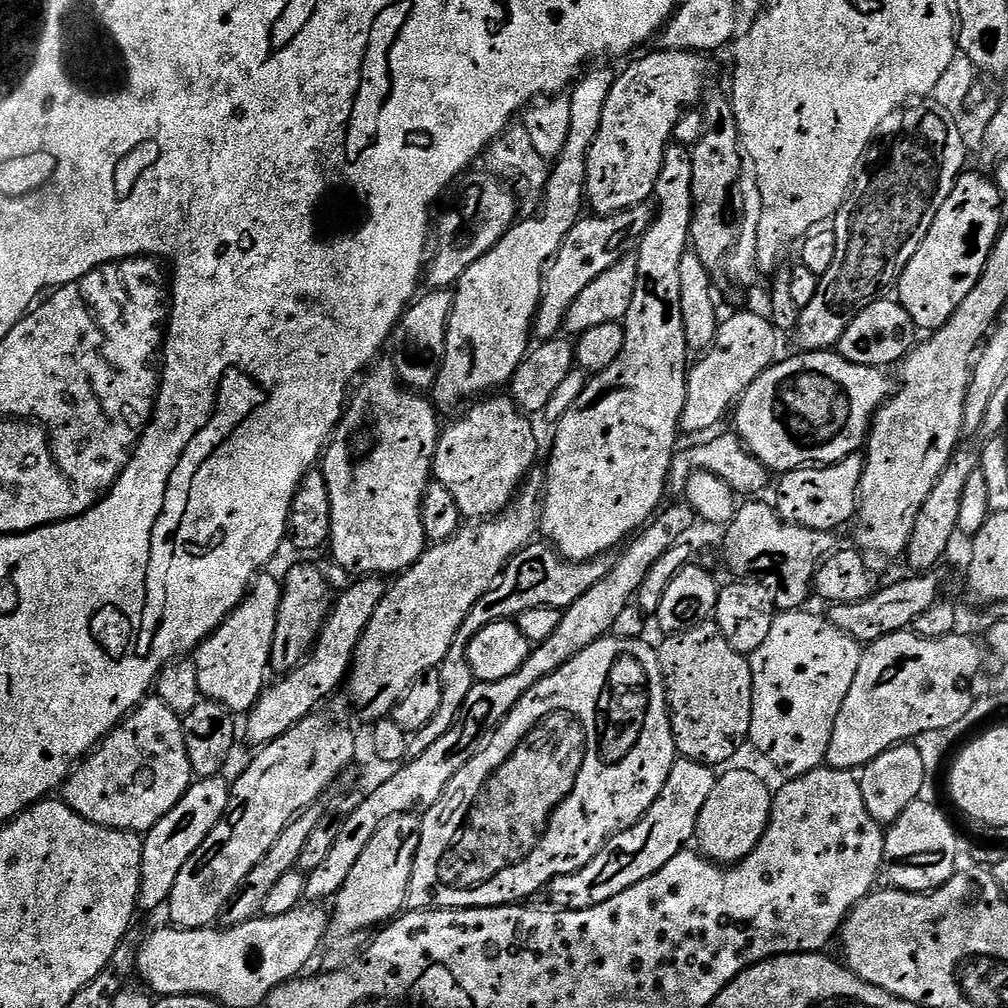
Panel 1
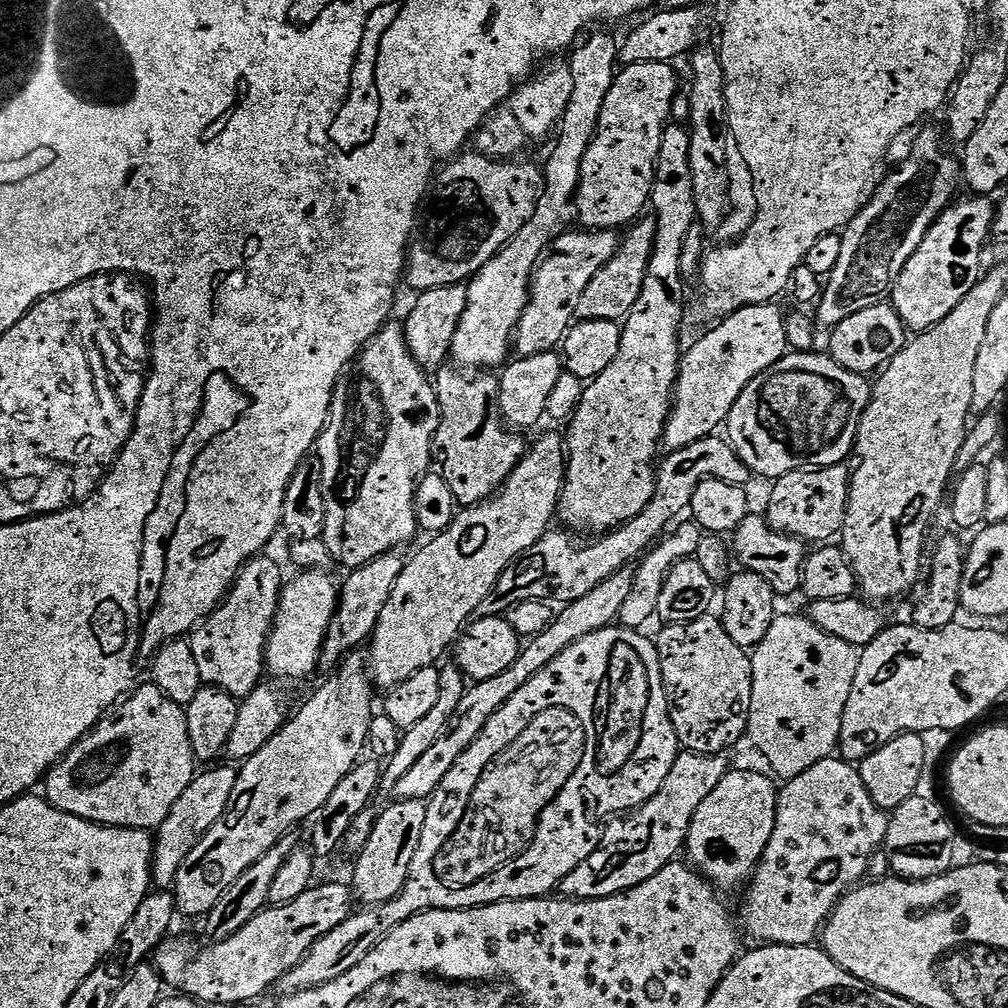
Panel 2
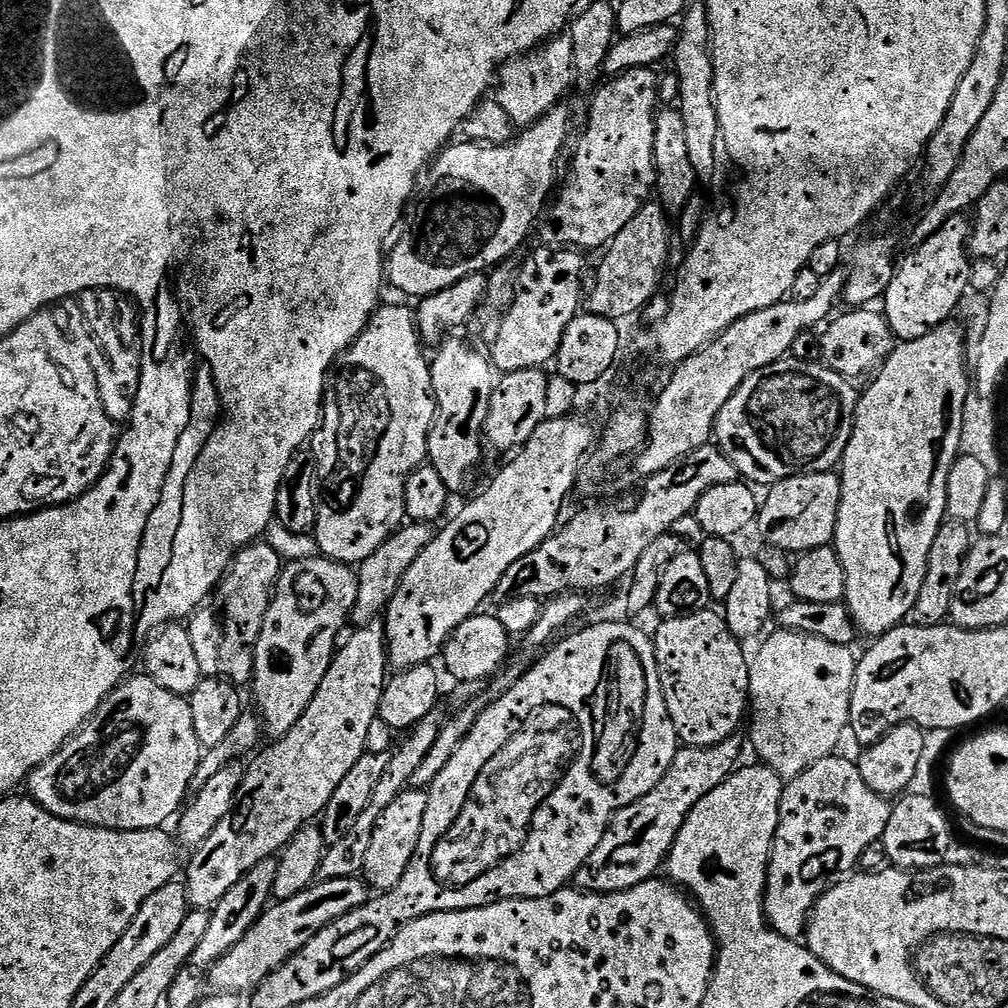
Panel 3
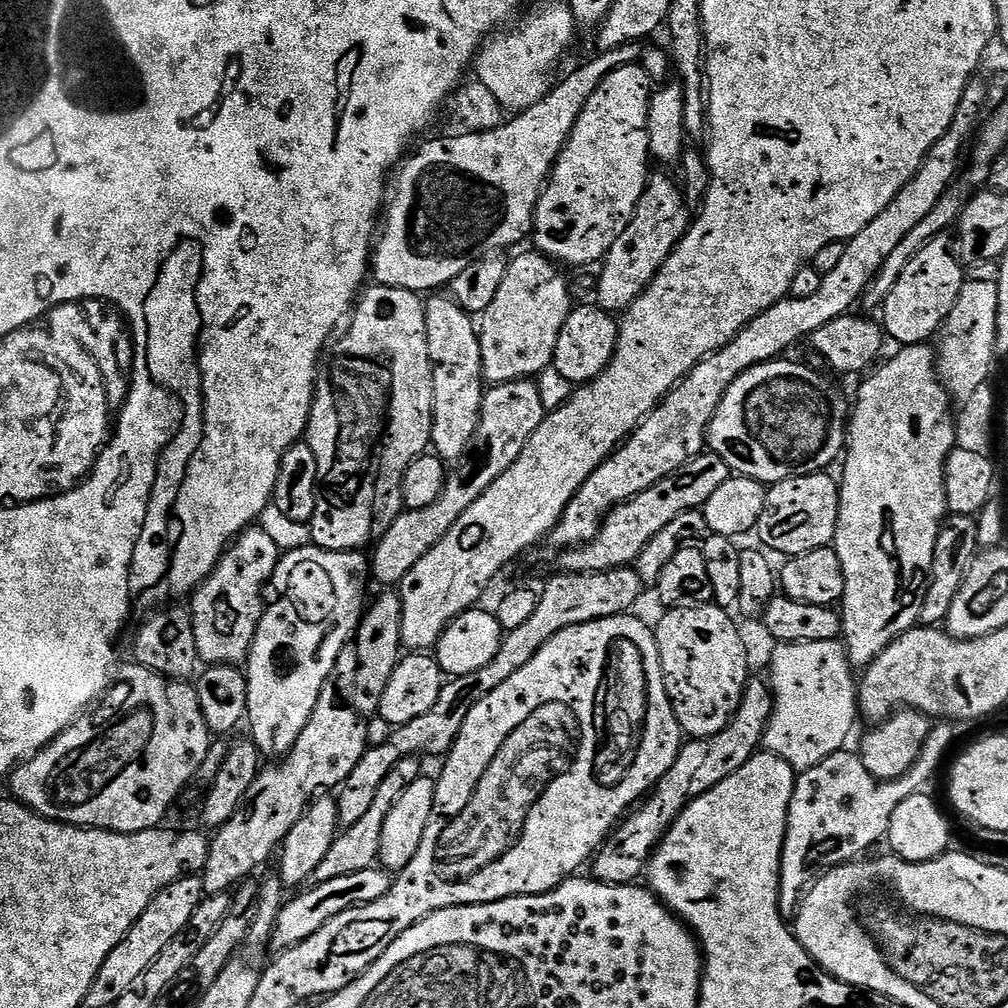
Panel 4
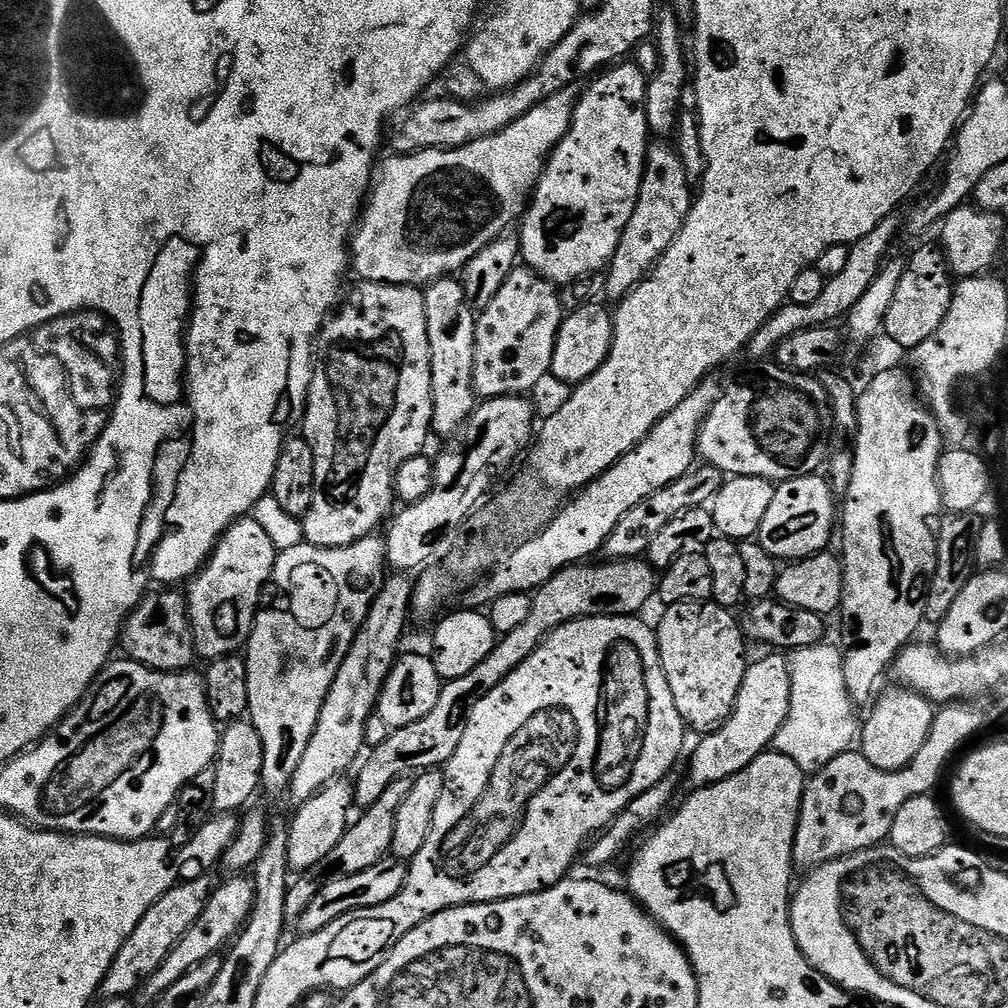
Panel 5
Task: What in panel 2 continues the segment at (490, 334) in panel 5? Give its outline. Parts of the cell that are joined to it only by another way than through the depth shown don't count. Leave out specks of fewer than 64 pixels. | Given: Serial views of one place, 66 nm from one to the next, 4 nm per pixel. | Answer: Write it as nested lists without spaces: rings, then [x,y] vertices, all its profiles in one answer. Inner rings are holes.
[[[612,230],[565,231],[556,237],[554,251],[541,259],[532,278],[528,294],[528,309],[516,328],[514,348],[520,356],[533,356],[557,351],[563,345],[568,329],[577,319],[578,298],[586,286],[614,258],[620,249],[621,237]]]

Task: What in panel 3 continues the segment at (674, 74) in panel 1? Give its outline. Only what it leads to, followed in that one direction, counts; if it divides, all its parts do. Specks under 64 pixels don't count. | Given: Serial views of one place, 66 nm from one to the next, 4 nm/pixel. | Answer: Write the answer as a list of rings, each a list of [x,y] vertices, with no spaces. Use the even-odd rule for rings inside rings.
[[[630,68],[619,76],[609,79],[608,85],[597,94],[588,112],[588,125],[576,144],[568,177],[559,185],[560,197],[547,209],[548,229],[545,241],[573,250],[589,250],[612,243],[622,226],[638,214],[644,204],[649,203],[656,186],[656,163],[654,162],[654,126],[656,125],[656,76],[652,68]]]

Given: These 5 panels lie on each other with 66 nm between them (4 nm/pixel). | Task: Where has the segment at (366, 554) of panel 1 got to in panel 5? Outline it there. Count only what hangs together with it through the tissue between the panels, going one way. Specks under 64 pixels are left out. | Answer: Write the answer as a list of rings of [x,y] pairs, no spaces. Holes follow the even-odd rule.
[[[371,282],[357,283],[357,288],[343,297],[342,303],[325,320],[320,335],[314,345],[312,361],[312,381],[308,387],[308,401],[304,403],[302,435],[304,441],[314,450],[314,494],[310,498],[308,512],[302,517],[304,539],[307,543],[319,548],[341,548],[353,544],[364,536],[377,531],[380,523],[383,525],[393,511],[392,504],[396,500],[396,471],[406,458],[421,455],[425,451],[424,443],[432,432],[432,371],[430,370],[430,338],[426,334],[426,306],[424,294],[419,287],[411,284],[373,284]]]

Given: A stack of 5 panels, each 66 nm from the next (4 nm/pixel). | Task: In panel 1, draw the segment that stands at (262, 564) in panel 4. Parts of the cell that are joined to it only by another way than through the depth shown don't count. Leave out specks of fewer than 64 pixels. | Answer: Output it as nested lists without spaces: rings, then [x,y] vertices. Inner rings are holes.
[[[268,575],[257,576],[244,601],[194,649],[201,697],[218,702],[233,714],[251,711],[264,692],[264,679],[270,676],[282,584]]]

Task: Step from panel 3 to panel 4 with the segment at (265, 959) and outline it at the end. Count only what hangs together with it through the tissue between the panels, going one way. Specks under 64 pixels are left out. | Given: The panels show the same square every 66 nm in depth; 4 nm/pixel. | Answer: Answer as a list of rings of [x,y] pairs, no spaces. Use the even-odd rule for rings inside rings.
[[[373,866],[358,874],[346,874],[342,878],[330,878],[330,882],[322,882],[304,890],[309,892],[301,891],[296,894],[301,894],[301,896],[296,896],[293,900],[291,897],[285,903],[284,909],[278,914],[276,925],[272,931],[271,947],[274,946],[276,950],[283,950],[306,942],[306,938],[310,938],[318,930],[322,930],[322,926],[326,926],[326,922],[330,922],[330,918],[334,918],[351,908],[357,908],[382,898],[382,894],[386,894],[386,890],[392,885],[392,882],[393,877],[385,869]]]

